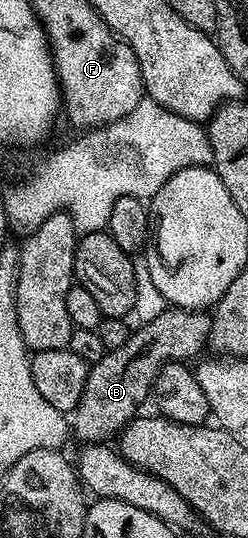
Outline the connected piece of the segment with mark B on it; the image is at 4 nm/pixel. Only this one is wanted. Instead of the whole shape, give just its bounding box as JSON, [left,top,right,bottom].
[71,308,212,444]

